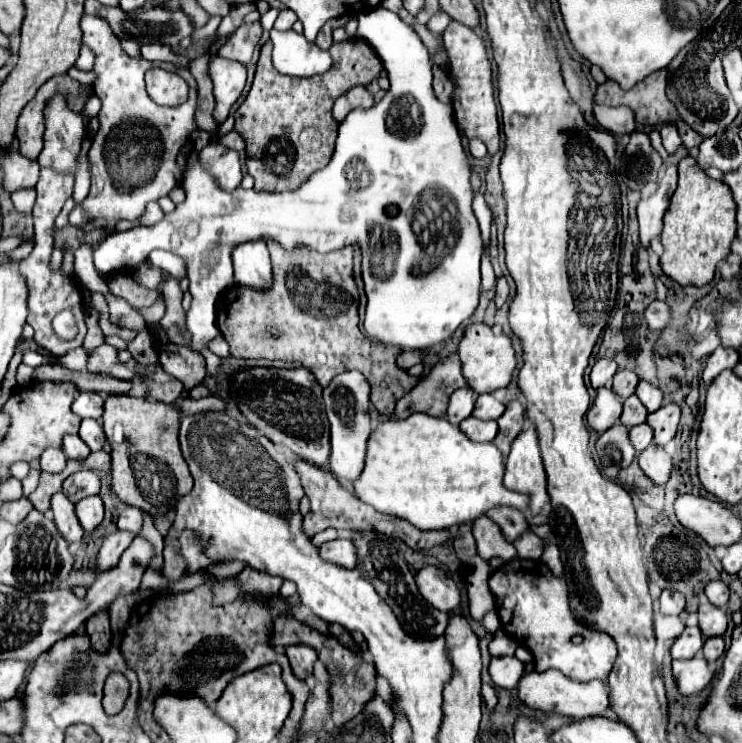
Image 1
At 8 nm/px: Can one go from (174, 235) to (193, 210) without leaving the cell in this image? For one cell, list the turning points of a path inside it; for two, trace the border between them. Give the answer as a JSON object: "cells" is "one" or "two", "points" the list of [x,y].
{"cells":"one","points":[[180,222]]}

